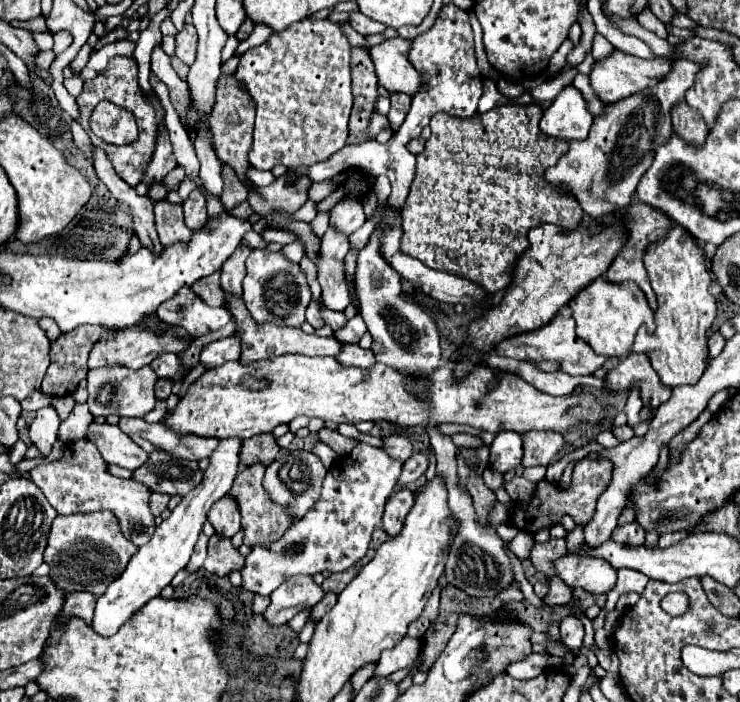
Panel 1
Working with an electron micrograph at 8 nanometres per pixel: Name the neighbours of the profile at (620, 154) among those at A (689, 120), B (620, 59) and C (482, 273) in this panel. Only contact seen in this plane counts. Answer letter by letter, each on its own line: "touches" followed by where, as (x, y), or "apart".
A: touches (670, 113)
B: touches (629, 96)
C: touches (560, 188)

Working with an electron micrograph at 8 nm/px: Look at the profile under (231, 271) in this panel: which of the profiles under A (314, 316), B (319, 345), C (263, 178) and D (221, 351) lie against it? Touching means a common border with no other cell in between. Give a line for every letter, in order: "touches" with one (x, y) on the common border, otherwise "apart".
A: apart
B: touches (232, 294)
C: apart
D: apart

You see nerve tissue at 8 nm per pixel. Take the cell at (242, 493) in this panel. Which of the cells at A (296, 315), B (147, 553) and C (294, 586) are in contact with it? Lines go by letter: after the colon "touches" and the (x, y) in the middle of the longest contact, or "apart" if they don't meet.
A: apart
B: touches (232, 483)
C: apart

